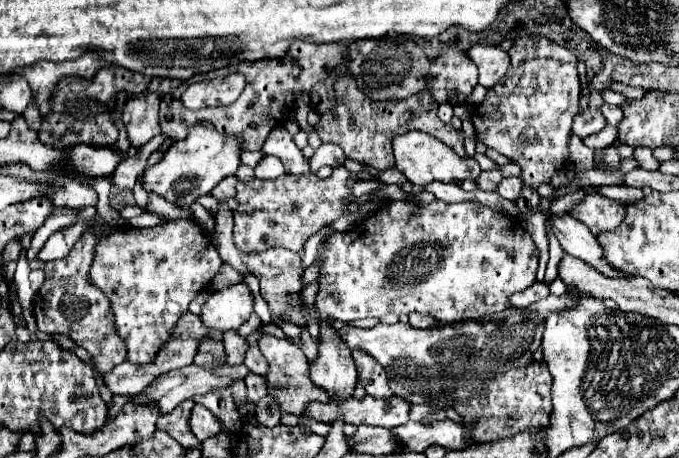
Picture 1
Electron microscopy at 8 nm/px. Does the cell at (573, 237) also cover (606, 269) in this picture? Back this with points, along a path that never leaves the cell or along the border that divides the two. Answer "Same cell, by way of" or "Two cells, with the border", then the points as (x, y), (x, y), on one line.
Same cell, by way of (585, 252)

